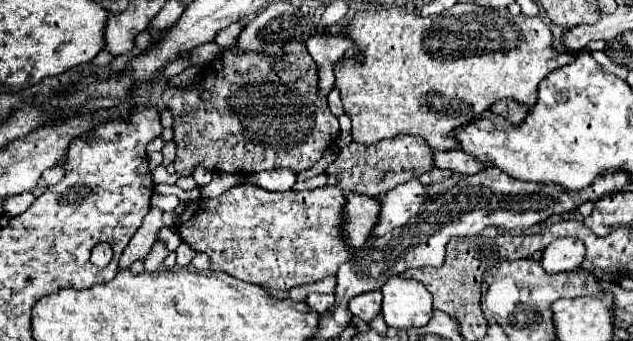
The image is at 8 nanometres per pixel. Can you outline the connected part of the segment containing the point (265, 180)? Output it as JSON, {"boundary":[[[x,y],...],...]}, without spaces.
{"boundary":[[[273,169],[273,171],[251,173],[245,177],[245,181],[251,181],[253,185],[267,191],[289,191],[295,185],[297,175],[291,173],[289,169]]]}

